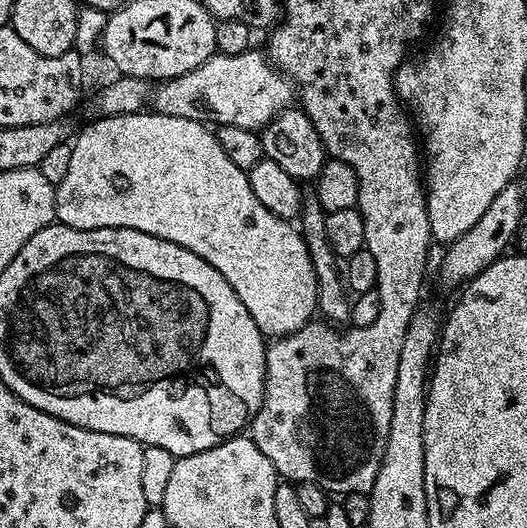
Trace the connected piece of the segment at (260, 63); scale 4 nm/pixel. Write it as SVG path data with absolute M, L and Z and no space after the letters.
M250 47L239 55L216 52L195 71L160 82L151 93L152 112L254 131L264 129L272 117L294 104L295 86L264 52L256 53L255 49Z

